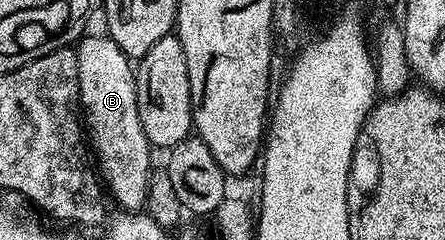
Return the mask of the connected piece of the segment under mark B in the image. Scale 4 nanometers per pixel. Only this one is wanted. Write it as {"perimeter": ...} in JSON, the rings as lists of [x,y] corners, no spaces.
{"perimeter":[[[109,35],[90,37],[77,42],[78,100],[84,118],[84,133],[96,162],[97,172],[105,188],[126,211],[143,208],[150,193],[150,140],[140,127],[140,111],[136,107],[136,69],[131,58],[116,47]]]}

